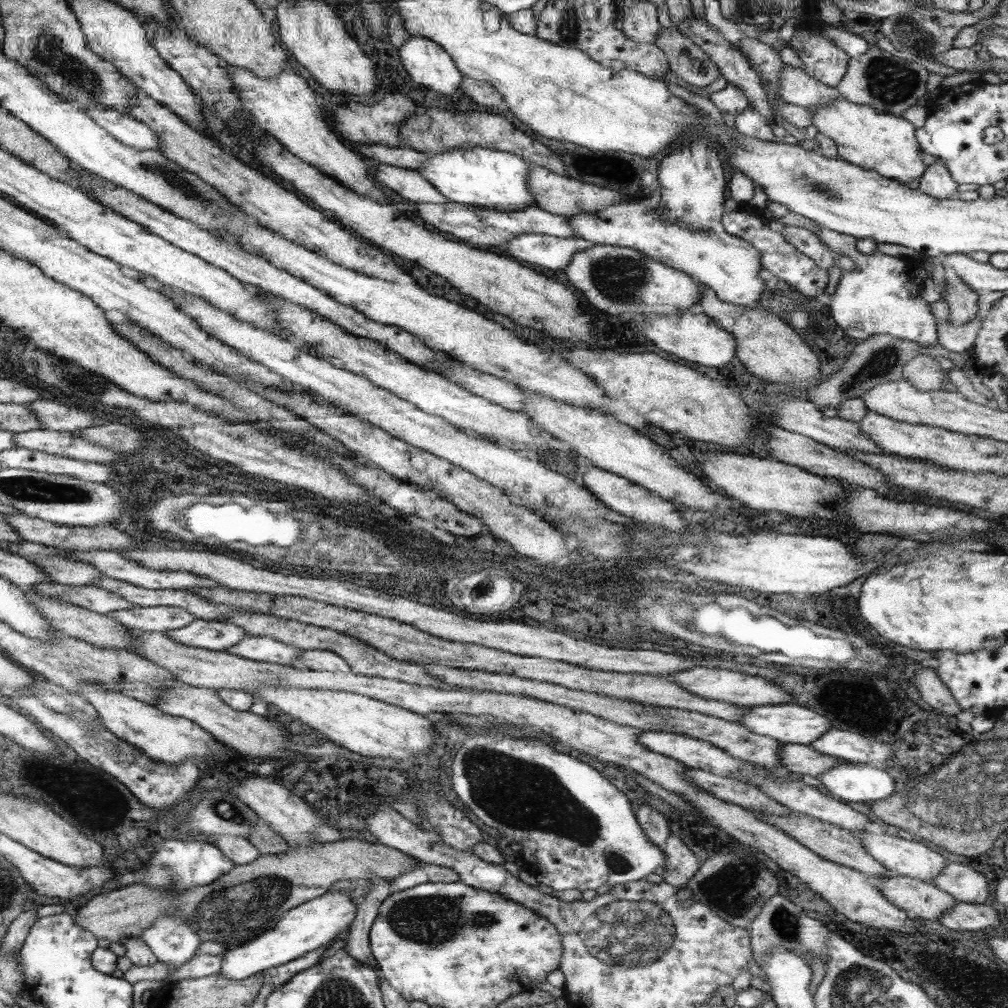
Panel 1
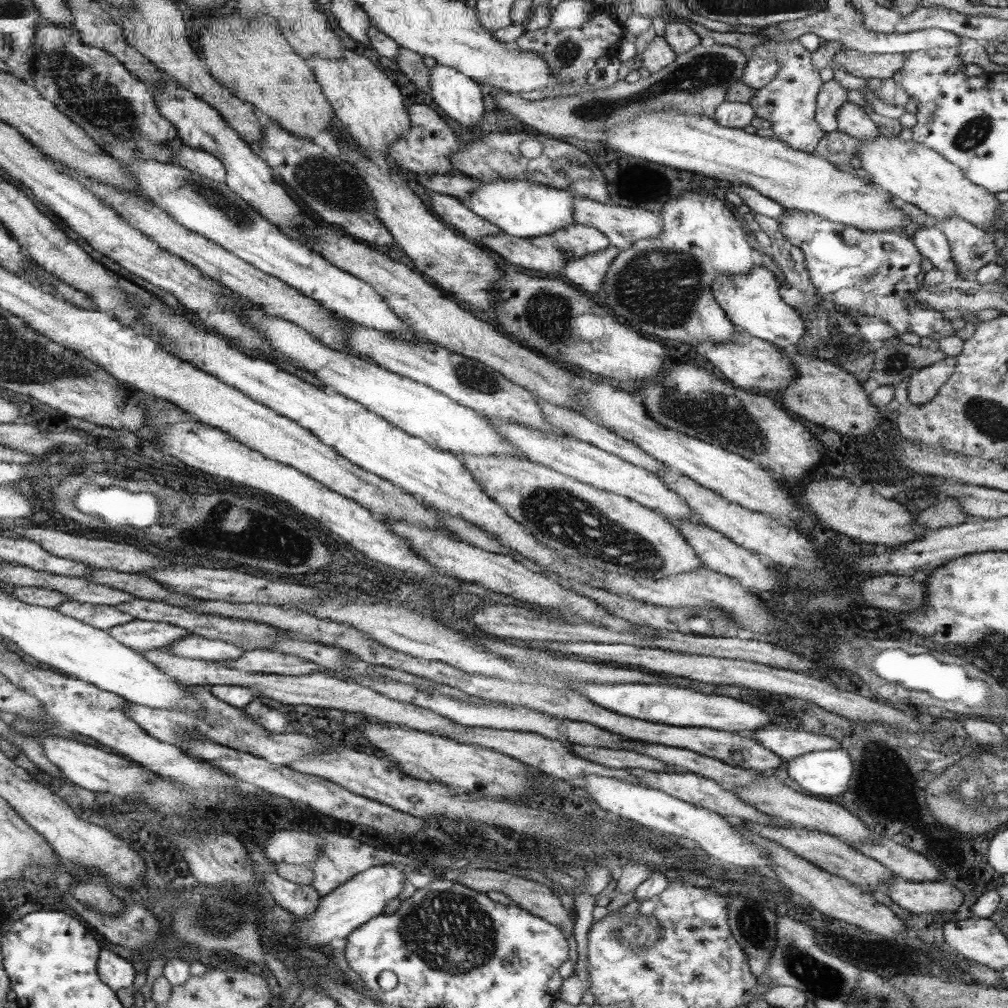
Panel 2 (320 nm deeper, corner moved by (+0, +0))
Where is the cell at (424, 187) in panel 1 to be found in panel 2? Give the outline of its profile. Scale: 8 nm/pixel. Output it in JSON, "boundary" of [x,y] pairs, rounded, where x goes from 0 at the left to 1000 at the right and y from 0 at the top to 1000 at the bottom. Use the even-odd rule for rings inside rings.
{"boundary":[[[429,189],[427,200],[429,207],[438,218],[440,218],[442,222],[449,223],[454,230],[466,238],[473,238],[476,241],[479,234],[494,234],[499,231],[499,228],[491,222],[470,212],[454,196]]]}

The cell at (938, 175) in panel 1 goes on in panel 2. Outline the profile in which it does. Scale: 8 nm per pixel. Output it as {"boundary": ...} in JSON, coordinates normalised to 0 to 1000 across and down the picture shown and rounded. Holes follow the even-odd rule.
{"boundary":[[[944,213],[927,222],[941,238],[943,255],[948,261],[951,276],[966,275],[974,263],[988,259],[991,254],[992,248],[988,247],[985,232],[968,226],[952,215]]]}

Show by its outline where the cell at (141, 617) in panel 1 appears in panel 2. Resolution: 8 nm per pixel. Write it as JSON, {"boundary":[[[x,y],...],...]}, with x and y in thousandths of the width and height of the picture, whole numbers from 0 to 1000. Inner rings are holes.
{"boundary":[[[65,596],[56,604],[64,611],[72,612],[82,619],[91,620],[92,623],[103,624],[104,626],[133,615],[124,607],[115,605],[114,601],[93,601],[92,599]]]}

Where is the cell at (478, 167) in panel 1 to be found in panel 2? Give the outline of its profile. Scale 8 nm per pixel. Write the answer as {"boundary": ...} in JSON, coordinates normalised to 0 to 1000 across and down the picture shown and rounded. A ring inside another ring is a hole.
{"boundary":[[[491,179],[478,181],[477,186],[458,200],[470,212],[491,222],[502,232],[518,236],[532,236],[545,233],[564,225],[571,216],[568,214],[568,191],[562,188],[546,187],[528,179]]]}

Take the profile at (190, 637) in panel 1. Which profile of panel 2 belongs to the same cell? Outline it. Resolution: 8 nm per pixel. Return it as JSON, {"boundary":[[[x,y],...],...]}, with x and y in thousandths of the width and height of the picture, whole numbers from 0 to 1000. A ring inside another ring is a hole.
{"boundary":[[[133,614],[127,619],[106,626],[121,639],[141,648],[154,643],[164,643],[176,635],[184,634],[188,628],[176,620]]]}

